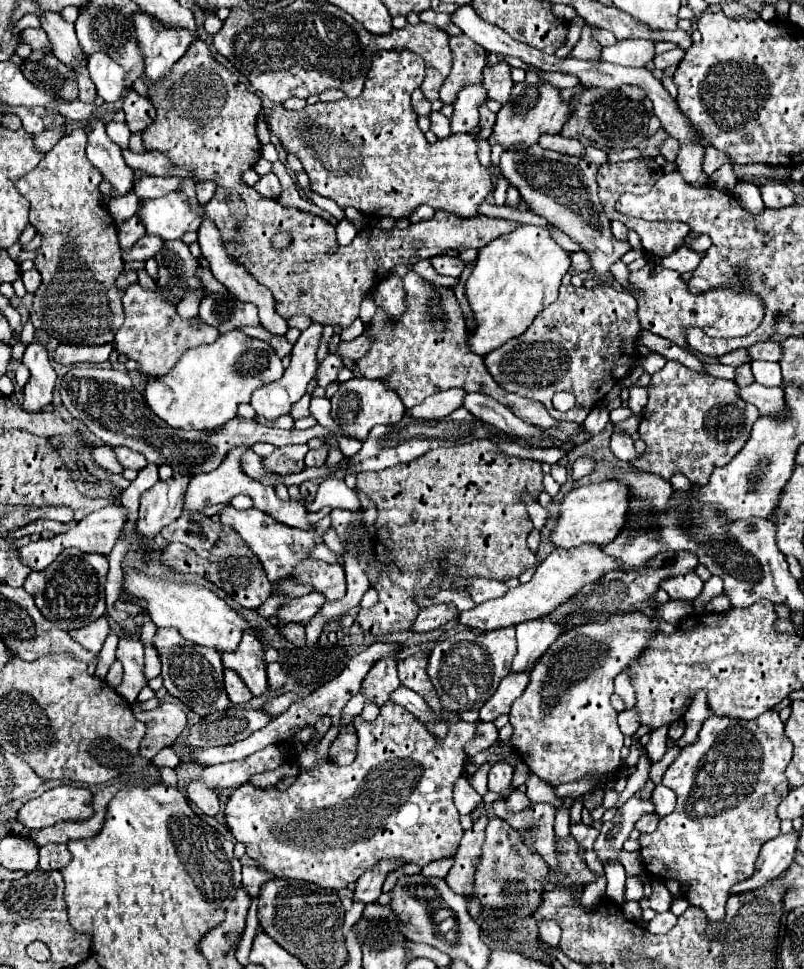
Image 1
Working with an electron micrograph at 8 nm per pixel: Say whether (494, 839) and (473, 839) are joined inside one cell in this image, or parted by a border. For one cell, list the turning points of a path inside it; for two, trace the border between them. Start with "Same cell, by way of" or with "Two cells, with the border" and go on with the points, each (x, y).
Two cells, with the border (472, 898), (474, 895), (475, 873), (482, 857), (486, 828), (489, 824), (488, 816)

